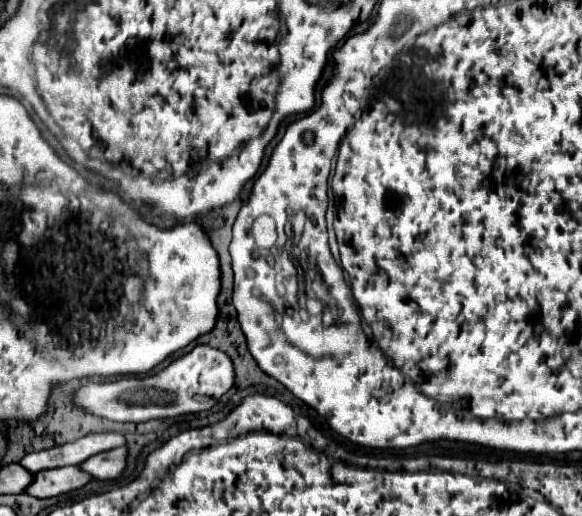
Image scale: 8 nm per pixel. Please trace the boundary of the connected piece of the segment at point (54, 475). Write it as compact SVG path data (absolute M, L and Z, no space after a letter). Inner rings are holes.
M59 467L59 469L45 469L33 475L31 485L25 489L31 497L55 497L61 493L69 493L87 485L91 477L83 473L79 467Z

